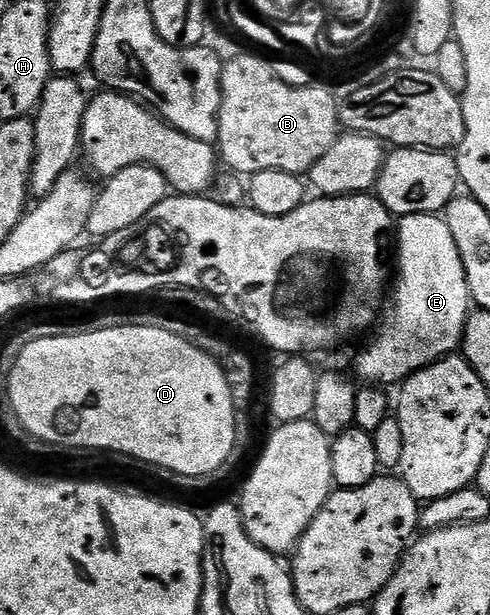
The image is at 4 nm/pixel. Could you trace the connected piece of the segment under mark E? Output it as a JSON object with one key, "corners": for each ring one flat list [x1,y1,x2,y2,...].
{"corners":[[402,215,397,222,397,250,398,246,399,275,393,278,395,299,390,299,382,315,379,335,355,358,355,370,364,378,362,381,383,388,394,387,414,371,454,355,462,347,467,317,473,309,461,252,457,252,453,232,449,232,440,215]]}

